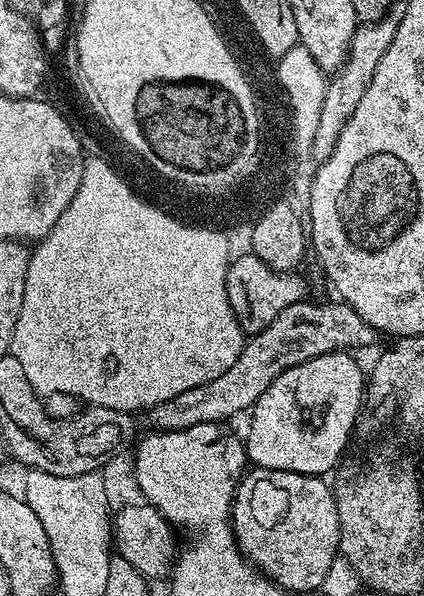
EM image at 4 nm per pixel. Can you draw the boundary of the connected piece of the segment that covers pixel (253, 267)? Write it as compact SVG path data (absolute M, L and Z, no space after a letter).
M245 252L231 259L228 263L228 275L226 276L226 294L230 300L230 306L234 308L234 316L238 324L251 336L262 332L290 304L298 304L305 301L304 282L299 278L299 273L288 273L283 270L270 268L258 256L251 252Z

